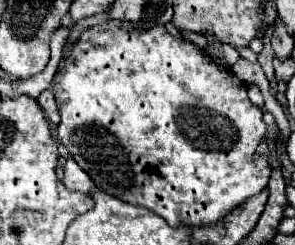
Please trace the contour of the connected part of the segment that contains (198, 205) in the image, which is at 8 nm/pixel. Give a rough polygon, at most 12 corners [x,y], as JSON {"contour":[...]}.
{"contour":[[163,24],[65,44],[57,136],[169,226],[261,192],[247,86]]}

